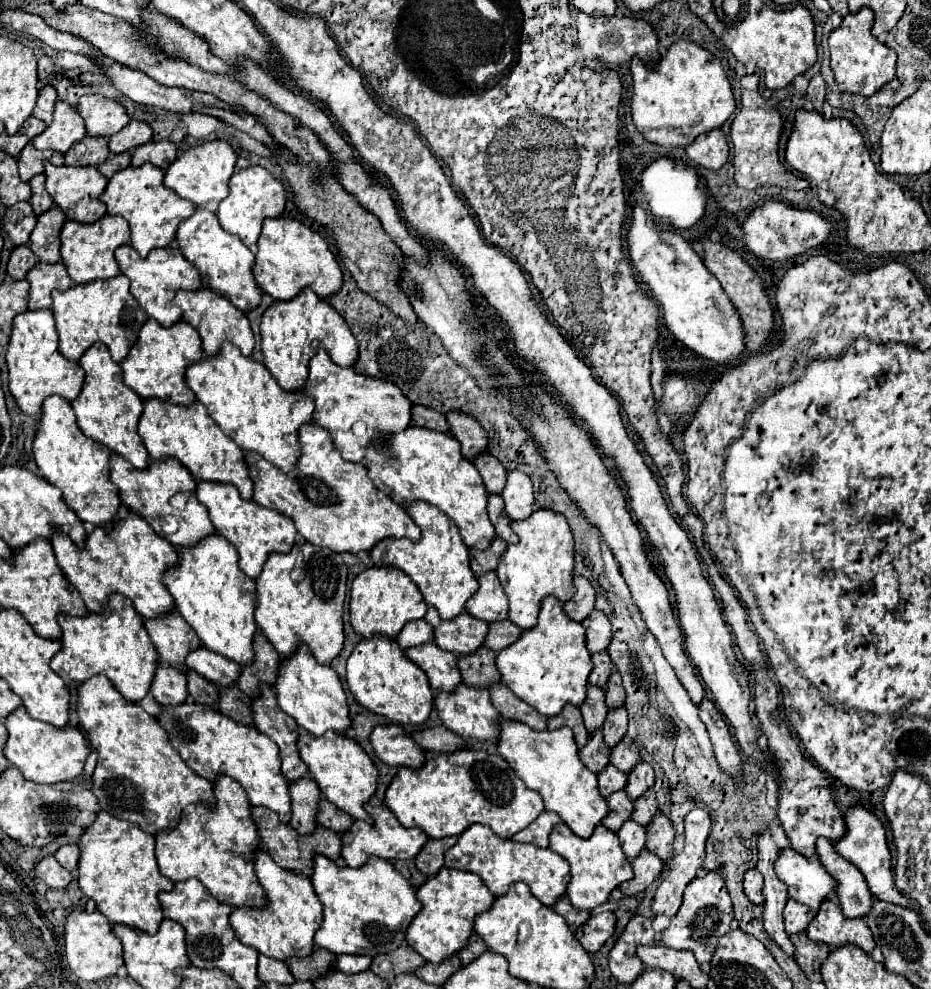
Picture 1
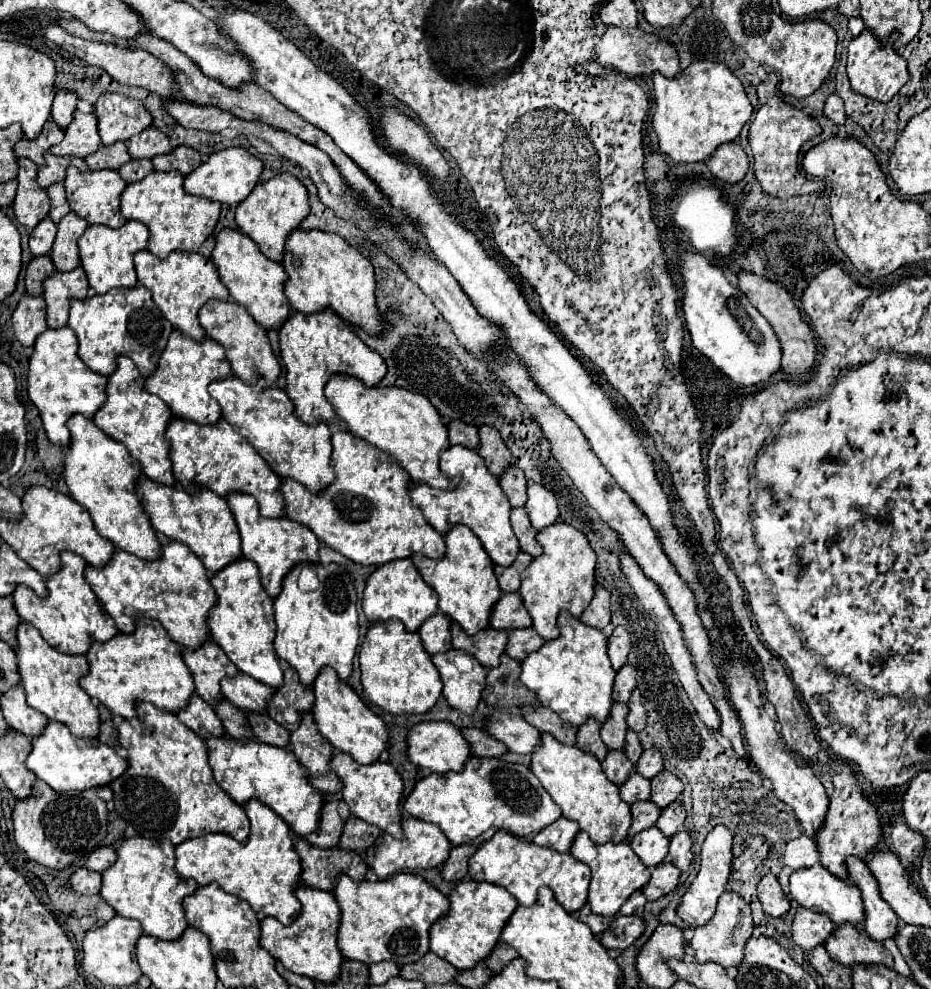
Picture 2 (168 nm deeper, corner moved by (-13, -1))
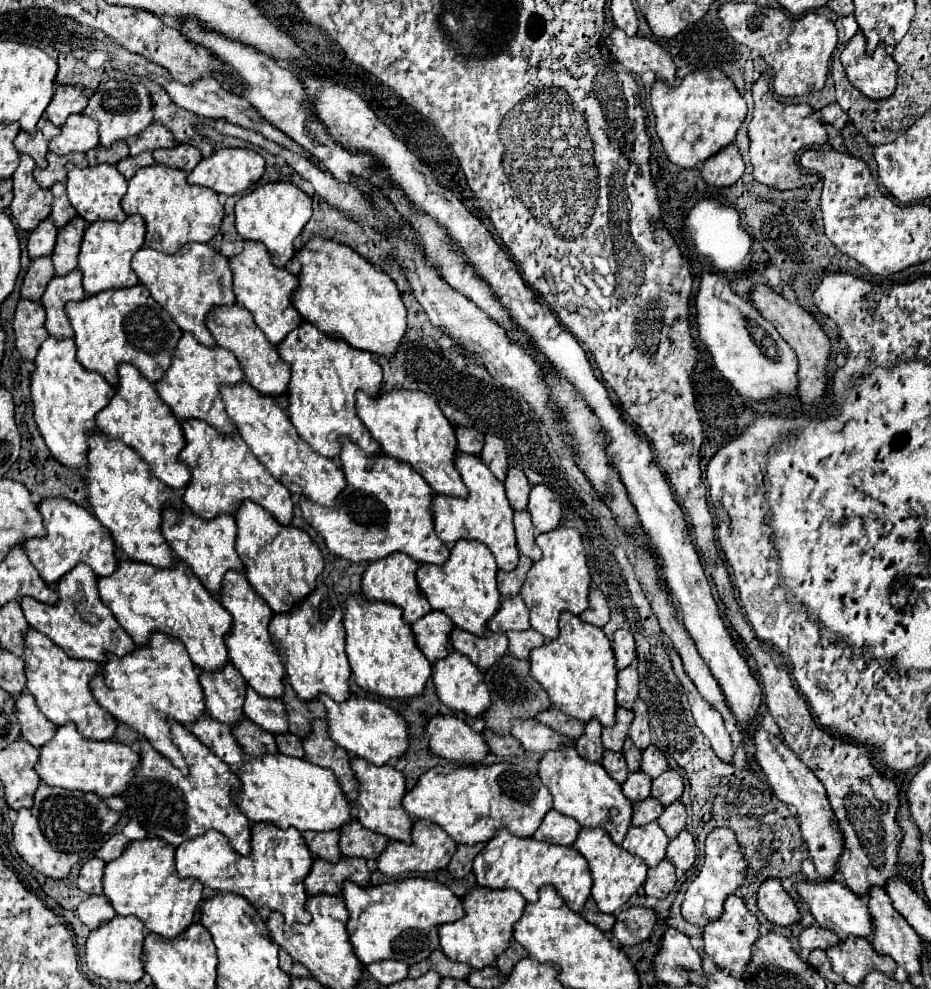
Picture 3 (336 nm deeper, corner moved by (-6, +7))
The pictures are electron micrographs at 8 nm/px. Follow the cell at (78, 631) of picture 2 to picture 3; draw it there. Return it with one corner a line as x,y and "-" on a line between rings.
78,563
74,569
70,569
56,583
56,591
58,591
58,601
54,605
44,605
30,597
22,597
20,607
26,615
28,625
44,633
50,641
54,641
60,649
68,653
68,657
102,663
102,657
106,657
106,653
114,653
122,657
126,651
134,649
134,641
112,617
112,611
102,603
96,589
96,575
86,563

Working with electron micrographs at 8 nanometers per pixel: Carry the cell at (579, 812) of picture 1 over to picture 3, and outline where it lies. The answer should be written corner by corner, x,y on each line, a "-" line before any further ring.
566,745
554,751
548,751
538,763
538,777
550,789
554,797
554,809
562,815
574,817
582,827
602,827
608,831
614,843
622,843
626,831
630,829
632,803
622,795
620,783
616,783
600,763
588,763
578,757
576,749

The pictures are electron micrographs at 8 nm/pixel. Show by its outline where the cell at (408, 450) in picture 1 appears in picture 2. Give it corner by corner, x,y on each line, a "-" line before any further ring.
453,445
441,453
441,471
449,479
453,479
453,477
461,479
457,489
443,493
443,491
431,489
429,485
413,485
409,489
413,505
423,511
425,519
439,533
445,535
453,525
467,525
481,539
485,551
497,565
503,565
503,567
513,565
517,551
521,551
521,549
519,549
519,541
509,523
511,505
509,505
507,495
499,487
499,479
493,477
489,473
489,469
485,469
485,463
477,451
471,451
461,445

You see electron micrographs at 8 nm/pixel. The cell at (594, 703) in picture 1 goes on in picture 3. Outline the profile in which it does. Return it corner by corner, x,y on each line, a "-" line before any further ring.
618,707
616,711
616,723
612,727
602,729
602,743
606,749
620,751
624,745
624,739
628,735
628,709

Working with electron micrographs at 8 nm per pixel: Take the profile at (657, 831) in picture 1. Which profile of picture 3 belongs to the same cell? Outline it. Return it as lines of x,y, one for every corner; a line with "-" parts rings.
684,831
678,833
678,837
670,839
666,849
668,861
672,861
680,871
688,871
696,861
696,847
692,835
684,835

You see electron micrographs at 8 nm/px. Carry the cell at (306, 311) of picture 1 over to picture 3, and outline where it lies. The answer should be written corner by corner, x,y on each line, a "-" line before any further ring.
302,321
294,331
290,331
282,343
278,343
278,353
280,359
284,363
290,365
290,383
288,383
288,415
292,425
296,427
298,435
310,443
310,447
316,453
322,453
326,457
336,459
340,453
340,437
350,437
354,443
358,443
368,455
374,455
380,451
380,445
370,437
368,429
364,427
364,423
358,419
356,415
356,407
354,407
354,393
360,389
368,395
376,395
382,383
382,367
376,363
376,359
368,353
368,351
360,351
350,347
346,341
338,341
338,337
326,335
320,329
316,329
316,325

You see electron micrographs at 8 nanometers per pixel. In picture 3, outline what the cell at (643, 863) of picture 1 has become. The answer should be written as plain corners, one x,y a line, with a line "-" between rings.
662,859
660,865
648,869
648,879
644,881
642,889
650,897
664,899
674,887
674,883
676,883
676,869
668,859

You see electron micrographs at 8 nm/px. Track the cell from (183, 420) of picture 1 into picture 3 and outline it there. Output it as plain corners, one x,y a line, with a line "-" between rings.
184,419
180,421
184,431
184,449
178,455
178,461
188,465
190,469
190,483
184,489
184,505
204,519
212,519
220,513
234,513
238,503
244,499
252,499
254,503
262,505
266,511
274,515
280,525
288,525
292,519
292,495
290,491
278,483
270,473
266,473
264,465
248,451
246,443
238,433
230,437
220,433
216,427
208,425
200,419

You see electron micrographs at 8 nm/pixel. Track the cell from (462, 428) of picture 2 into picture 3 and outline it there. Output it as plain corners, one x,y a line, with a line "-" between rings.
456,427
456,441
458,441
458,451
480,455
484,445
484,435
470,427

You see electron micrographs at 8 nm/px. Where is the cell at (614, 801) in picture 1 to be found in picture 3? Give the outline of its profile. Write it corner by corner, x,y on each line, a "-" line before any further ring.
648,797
644,801
638,801
634,803
634,815
632,815
632,825
646,825
646,823
652,823
654,819
658,819
658,815
662,813
662,805
654,799
654,797

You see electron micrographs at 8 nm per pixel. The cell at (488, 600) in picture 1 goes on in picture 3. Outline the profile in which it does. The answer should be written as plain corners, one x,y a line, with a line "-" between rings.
520,595
514,597
506,597
502,599
496,615
488,621
488,629
492,633
506,633
506,631
524,631
530,627
530,619
528,619
528,609
522,601

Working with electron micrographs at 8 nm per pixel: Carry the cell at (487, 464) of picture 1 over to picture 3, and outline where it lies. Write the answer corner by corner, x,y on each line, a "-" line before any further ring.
510,467
508,475
504,479
504,487
506,487
506,495
508,501
512,505
512,509
526,509
528,505
528,493
530,493
530,483
524,475
524,471

